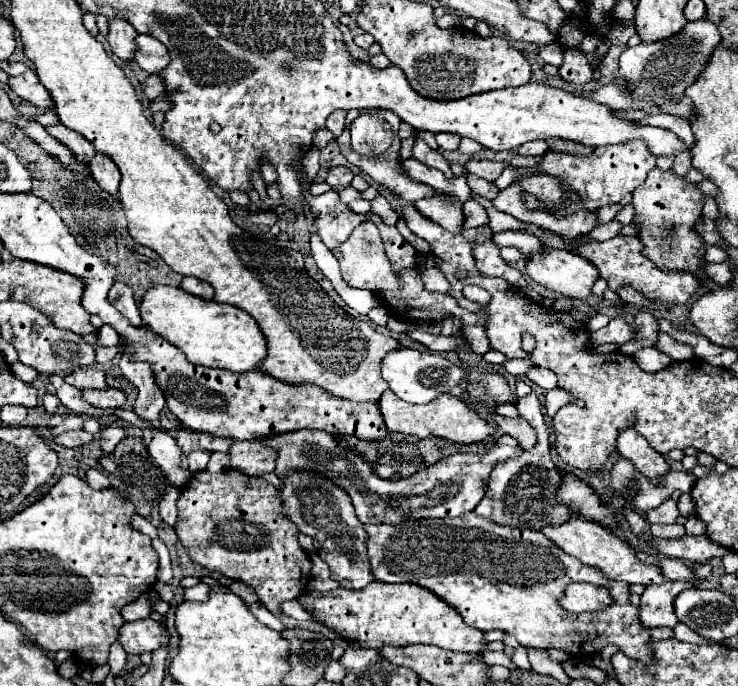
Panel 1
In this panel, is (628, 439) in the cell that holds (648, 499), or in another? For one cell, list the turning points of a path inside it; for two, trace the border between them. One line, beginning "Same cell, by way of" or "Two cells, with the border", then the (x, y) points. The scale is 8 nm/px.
Two cells, with the border (616, 454), (628, 458), (637, 467), (637, 470), (648, 476), (649, 480), (652, 480), (654, 483), (657, 483), (658, 479), (668, 472)

